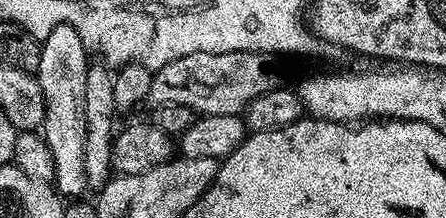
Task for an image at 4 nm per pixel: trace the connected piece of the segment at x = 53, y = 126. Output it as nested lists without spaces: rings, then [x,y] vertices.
[[[61,23],[48,33],[46,39],[41,40],[42,52],[38,62],[38,84],[44,93],[46,102],[46,116],[40,128],[40,134],[45,139],[48,149],[52,153],[54,161],[53,186],[59,196],[74,195],[70,197],[82,197],[87,194],[86,174],[84,173],[84,145],[86,144],[86,106],[84,105],[84,85],[88,81],[88,69],[91,60],[84,41],[80,41],[80,33],[70,23]]]

